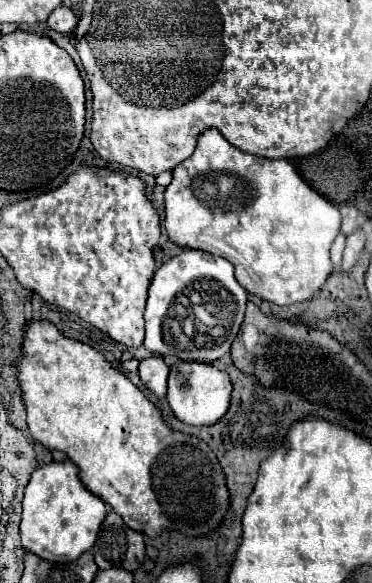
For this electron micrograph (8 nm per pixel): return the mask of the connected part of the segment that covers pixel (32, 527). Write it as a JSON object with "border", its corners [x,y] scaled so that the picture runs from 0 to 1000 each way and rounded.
{"border":[[[137,792],[105,799],[67,837],[62,889],[56,889],[56,933],[132,964],[196,964],[255,933],[272,895],[288,882],[282,861],[234,840],[212,816],[212,803],[175,792]]]}

